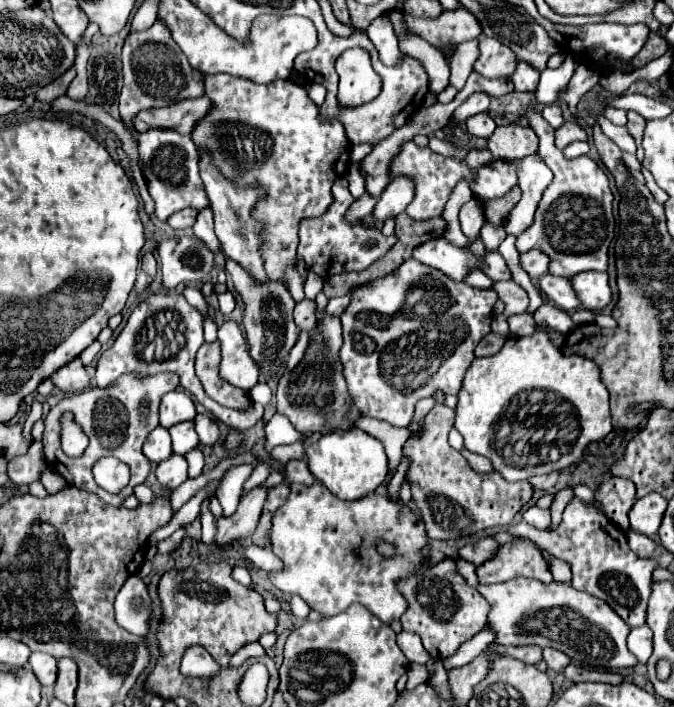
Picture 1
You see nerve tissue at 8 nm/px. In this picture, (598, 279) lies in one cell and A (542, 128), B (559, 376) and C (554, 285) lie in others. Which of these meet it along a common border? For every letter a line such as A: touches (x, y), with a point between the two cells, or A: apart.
A: touches (586, 271)
B: apart
C: touches (576, 293)

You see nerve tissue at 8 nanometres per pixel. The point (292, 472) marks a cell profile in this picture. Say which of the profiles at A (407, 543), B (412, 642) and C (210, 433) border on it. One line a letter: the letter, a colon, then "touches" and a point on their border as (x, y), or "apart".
A: touches (303, 483)
B: apart
C: apart

